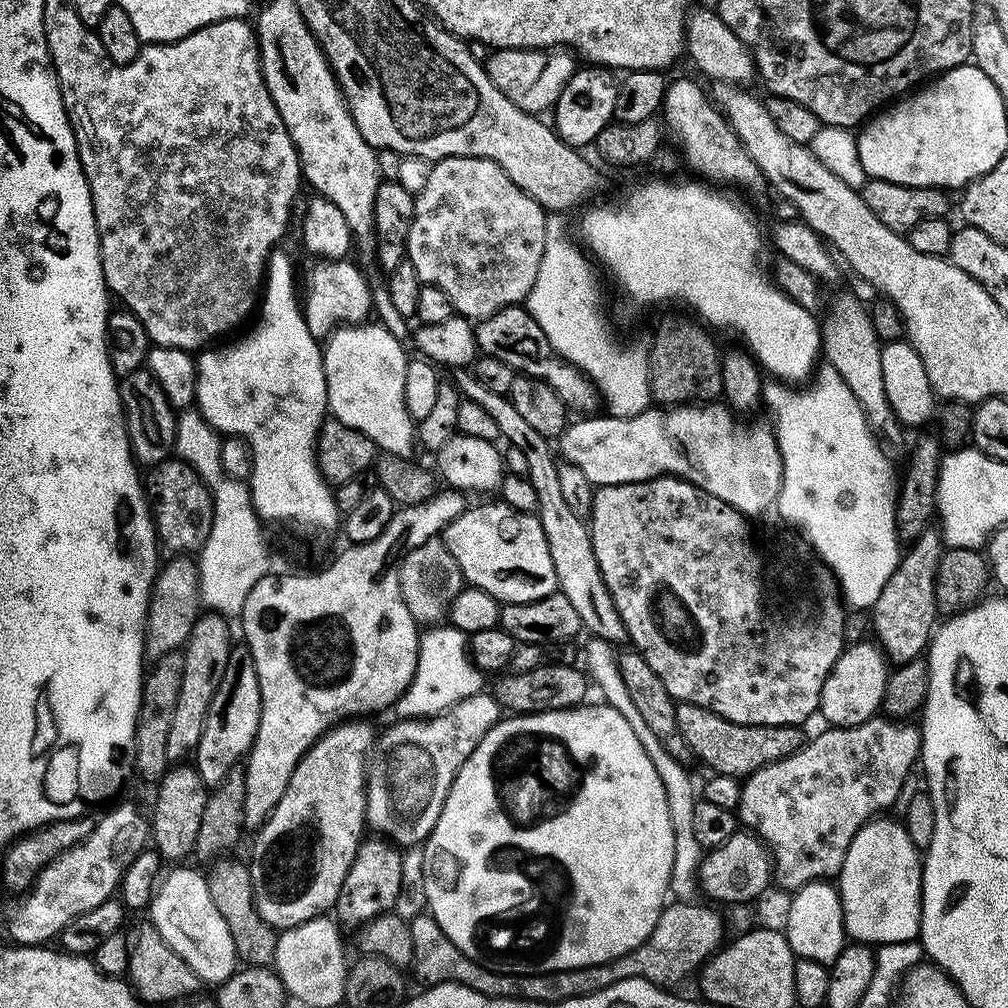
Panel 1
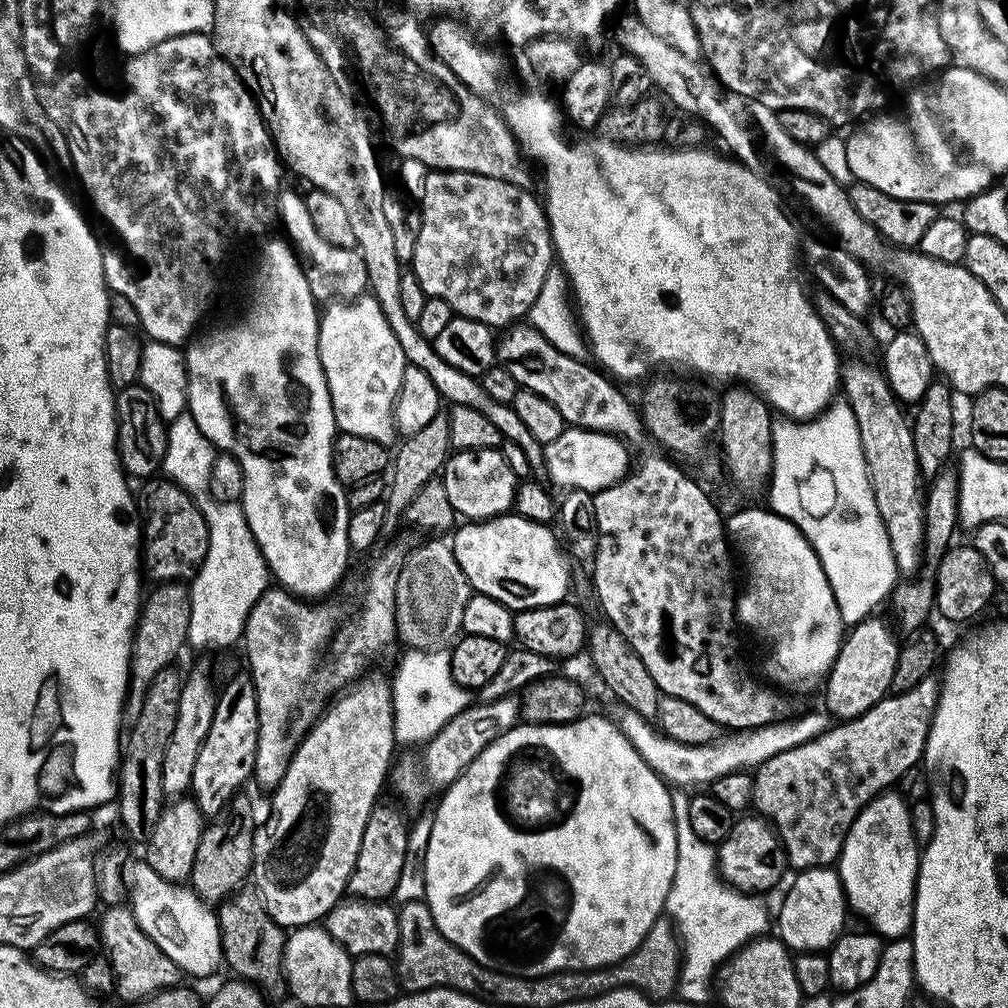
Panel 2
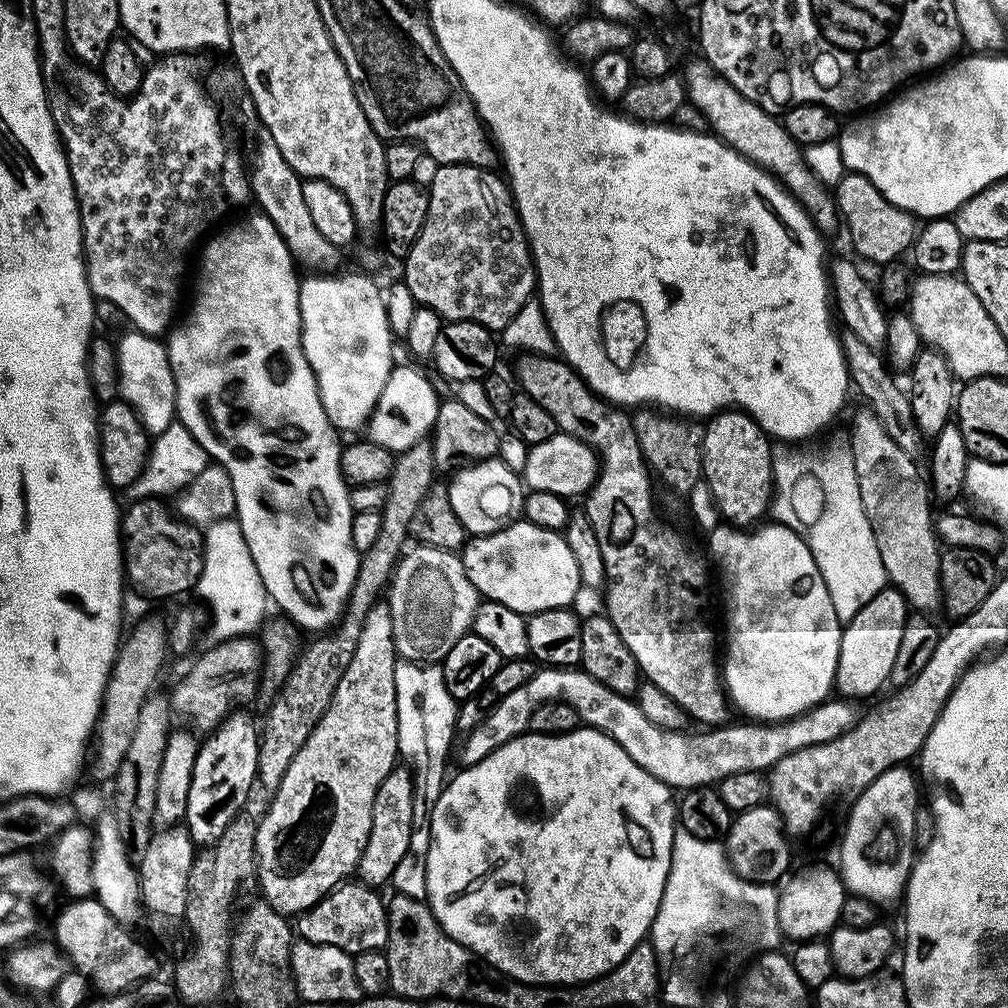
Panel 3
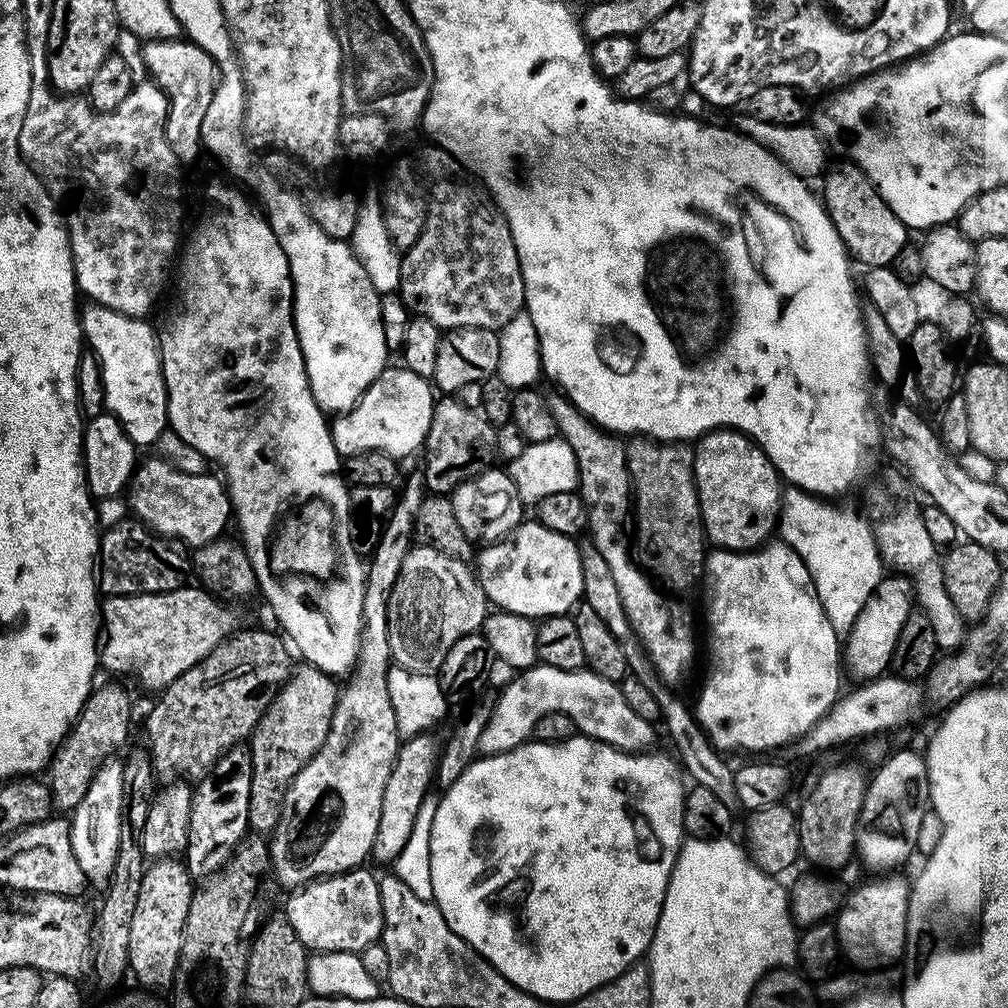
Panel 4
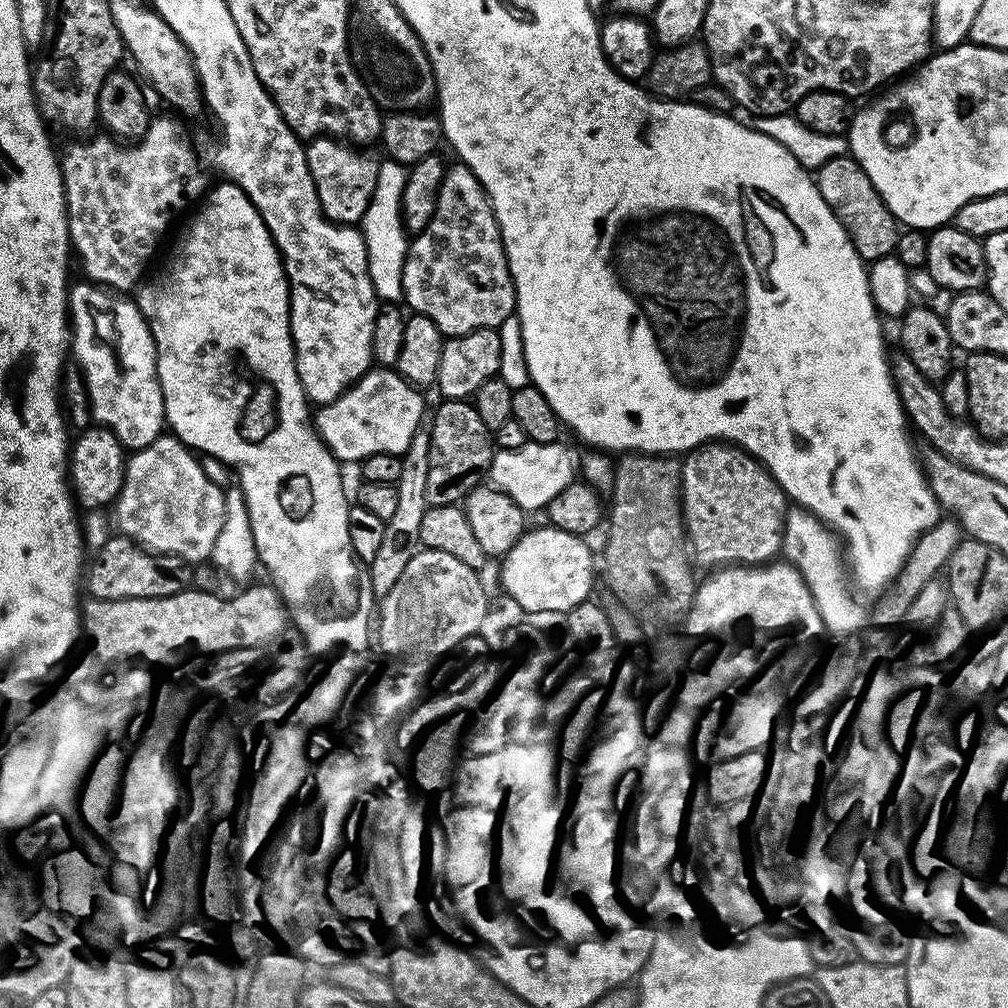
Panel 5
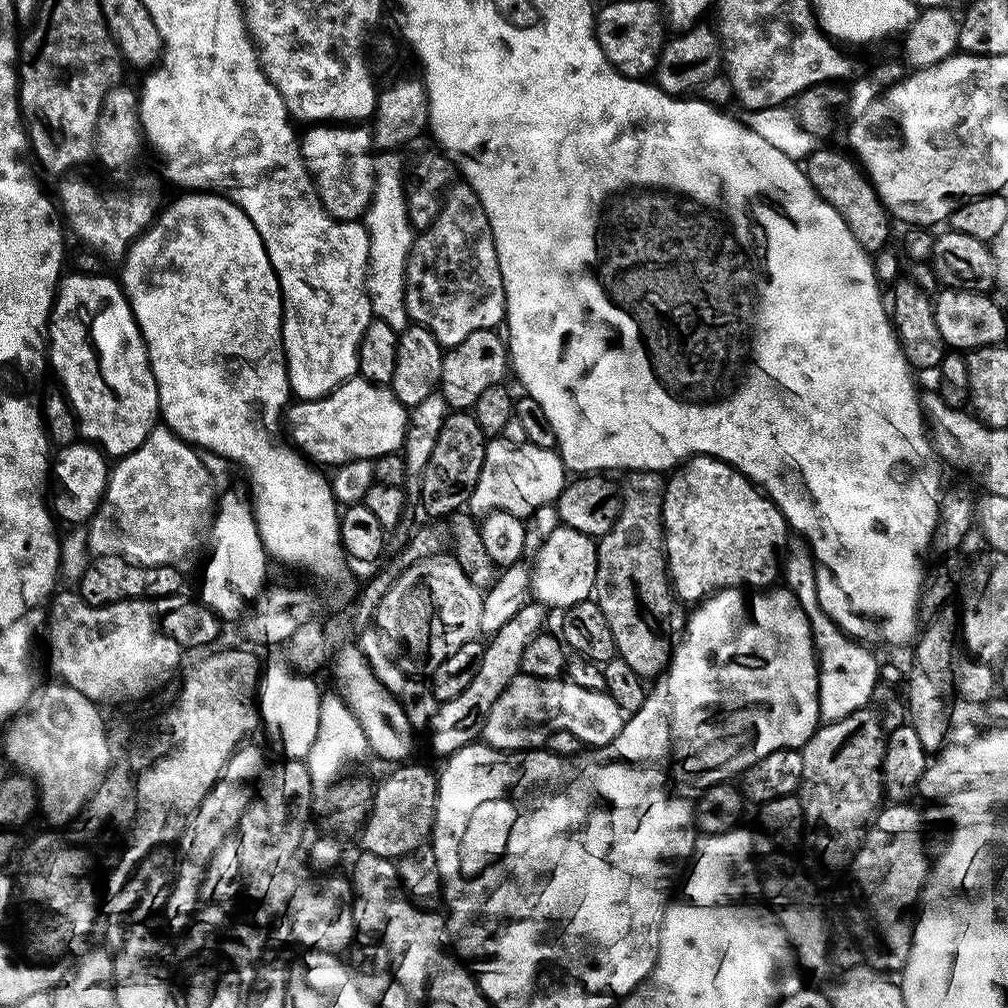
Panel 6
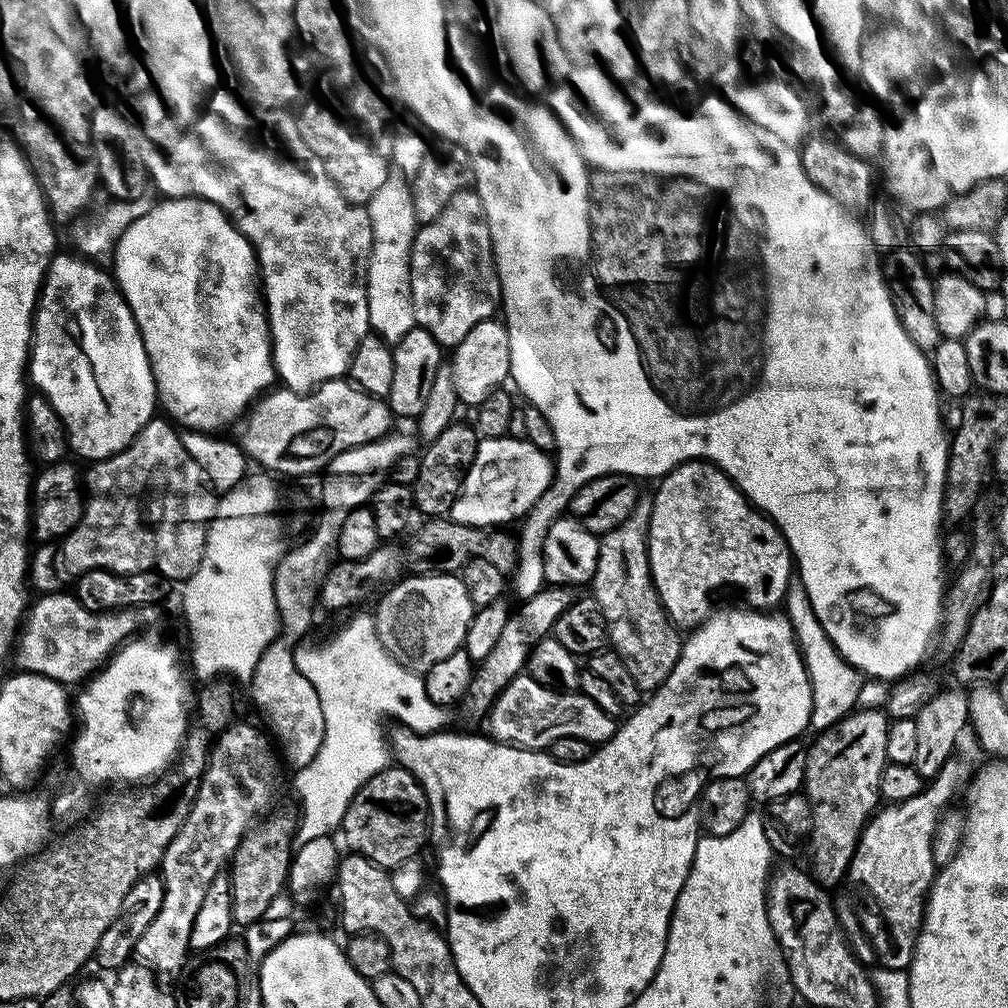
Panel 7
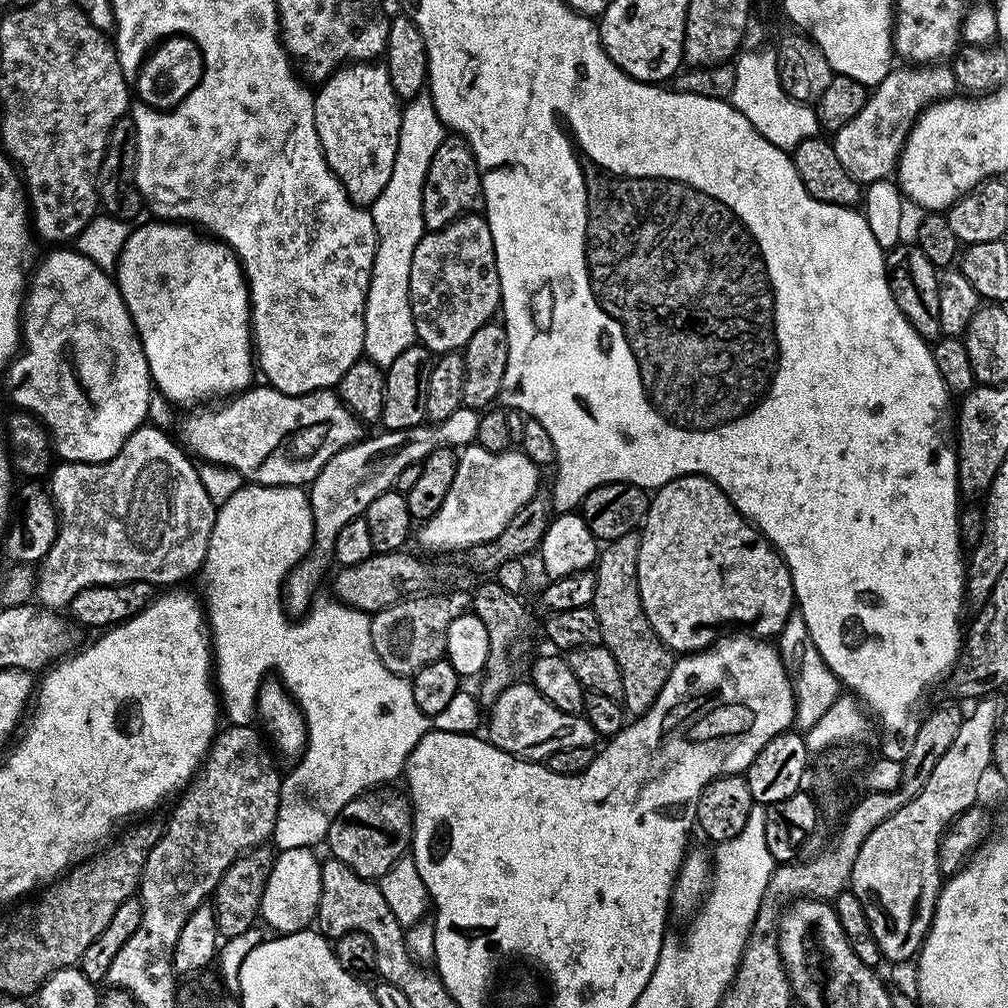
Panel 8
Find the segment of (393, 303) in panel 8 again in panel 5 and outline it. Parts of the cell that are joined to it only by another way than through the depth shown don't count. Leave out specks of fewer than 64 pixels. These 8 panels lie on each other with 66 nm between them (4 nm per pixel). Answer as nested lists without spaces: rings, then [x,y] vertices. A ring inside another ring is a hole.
[[[393,158],[379,161],[378,182],[374,186],[374,198],[366,206],[362,221],[364,245],[368,255],[368,277],[374,286],[377,297],[384,302],[396,302],[404,295],[402,290],[402,266],[408,257],[409,233],[404,227],[402,210],[402,190],[406,186],[408,168]]]

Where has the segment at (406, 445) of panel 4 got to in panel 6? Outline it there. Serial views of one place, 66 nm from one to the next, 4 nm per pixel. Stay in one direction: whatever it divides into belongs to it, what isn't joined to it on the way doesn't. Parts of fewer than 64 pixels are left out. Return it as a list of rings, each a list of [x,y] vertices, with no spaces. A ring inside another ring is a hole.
[[[353,378],[340,384],[329,396],[293,403],[286,412],[286,432],[288,428],[289,434],[292,435],[291,443],[309,461],[320,466],[325,466],[324,464],[339,466],[345,461],[373,461],[382,454],[400,452],[404,447],[408,418],[409,409],[405,408],[404,403],[392,393],[389,385],[376,384],[373,380],[363,378]]]

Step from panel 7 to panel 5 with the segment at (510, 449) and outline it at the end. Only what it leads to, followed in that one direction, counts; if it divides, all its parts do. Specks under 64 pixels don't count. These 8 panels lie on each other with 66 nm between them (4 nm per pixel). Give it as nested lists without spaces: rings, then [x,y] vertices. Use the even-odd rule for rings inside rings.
[[[526,443],[518,450],[499,449],[492,457],[492,464],[488,467],[487,479],[491,487],[500,489],[518,505],[521,512],[531,514],[547,509],[548,503],[558,494],[558,490],[566,490],[566,486],[573,483],[578,468],[572,464],[572,456],[563,448],[563,443],[534,444]]]

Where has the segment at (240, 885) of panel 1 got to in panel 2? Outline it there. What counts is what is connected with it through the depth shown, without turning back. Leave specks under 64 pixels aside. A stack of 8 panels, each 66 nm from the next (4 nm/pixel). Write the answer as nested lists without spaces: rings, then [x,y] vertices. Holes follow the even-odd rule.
[[[253,885],[238,888],[216,910],[219,922],[220,941],[223,942],[224,962],[239,979],[258,985],[276,1000],[287,997],[287,984],[283,978],[284,946],[287,940],[285,929],[269,916]]]

